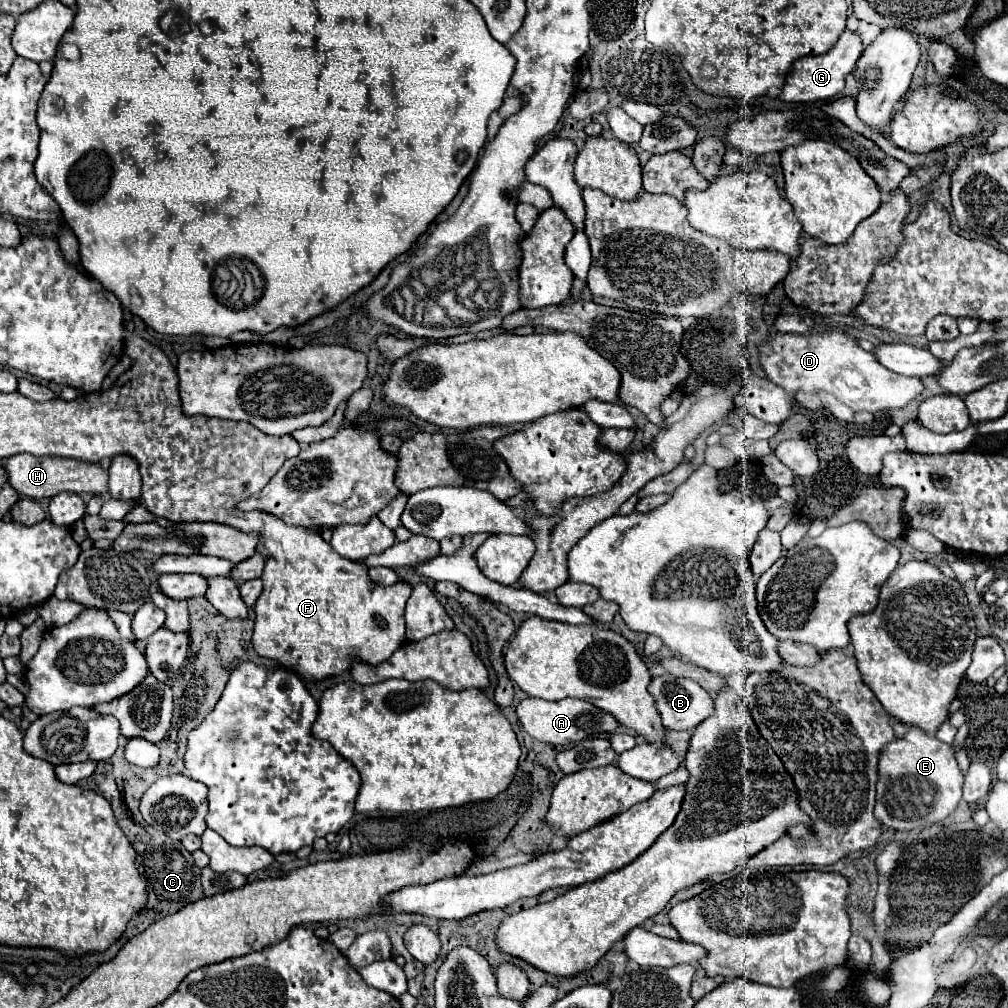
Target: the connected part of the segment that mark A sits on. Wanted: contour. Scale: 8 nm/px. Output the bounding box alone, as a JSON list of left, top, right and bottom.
[517,698,621,746]

